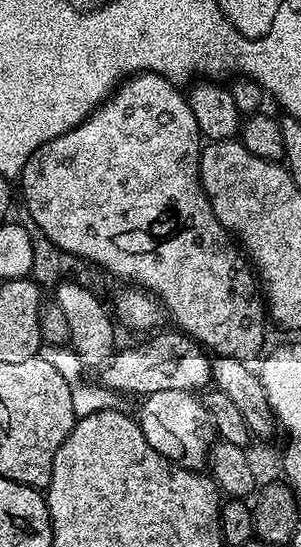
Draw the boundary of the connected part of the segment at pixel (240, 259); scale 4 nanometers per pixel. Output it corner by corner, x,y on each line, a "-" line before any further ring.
141,73
123,80
120,86
84,122
79,123
74,129
46,141
46,145
39,147
28,158
24,170
18,176
18,182
20,182
18,191
19,194
20,191
24,194
24,207
28,210
29,217
36,222
35,230
48,238
54,246
64,252
65,256
77,255
80,261
87,261
105,272
108,270
110,274
117,275
120,281
127,281
129,284
142,287
145,291
155,295
162,304
163,310
167,314
168,311
172,314
172,319
176,322
173,324
184,334
189,335
191,339
195,339
201,348
216,355
249,357
248,355
254,354
264,343
266,307
258,294
258,283
254,278
253,268
246,262
245,256
238,250
237,244
230,241
230,236
218,221
218,217
214,217
214,209
206,197
204,187
200,184
202,136
194,113
190,113
187,98
176,87
179,86
173,80
151,73

